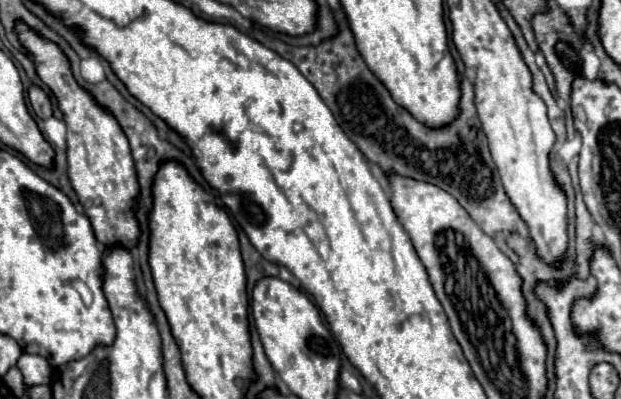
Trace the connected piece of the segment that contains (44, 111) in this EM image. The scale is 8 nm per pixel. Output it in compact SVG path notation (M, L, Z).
M37 85L29 87L29 101L31 101L31 107L33 107L33 111L35 111L37 117L47 119L47 117L53 115L51 99L49 99L49 95L41 87L37 87Z

